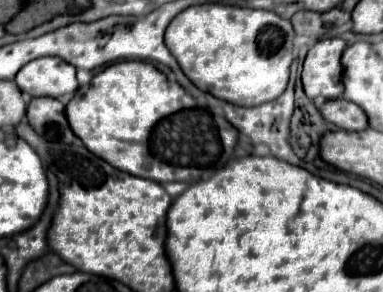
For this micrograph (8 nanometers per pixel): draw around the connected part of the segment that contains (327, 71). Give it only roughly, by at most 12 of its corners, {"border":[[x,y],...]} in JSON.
{"border":[[346,42],[310,48],[302,86],[310,100],[342,98]]}

